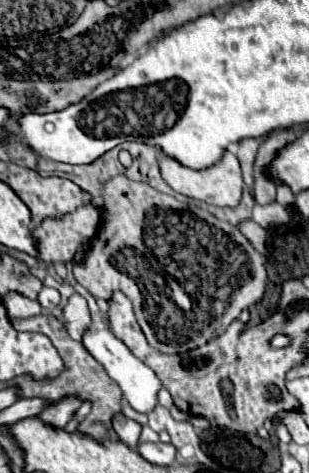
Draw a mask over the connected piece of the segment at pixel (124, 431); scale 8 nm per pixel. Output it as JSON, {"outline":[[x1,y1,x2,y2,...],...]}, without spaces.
{"outline":[[118,414,118,416,112,418,112,428,114,428,114,432,118,434,118,438,120,438,126,446,130,446,132,450,136,448,138,436,140,436,140,424,138,424,138,422,134,422,134,420]]}

